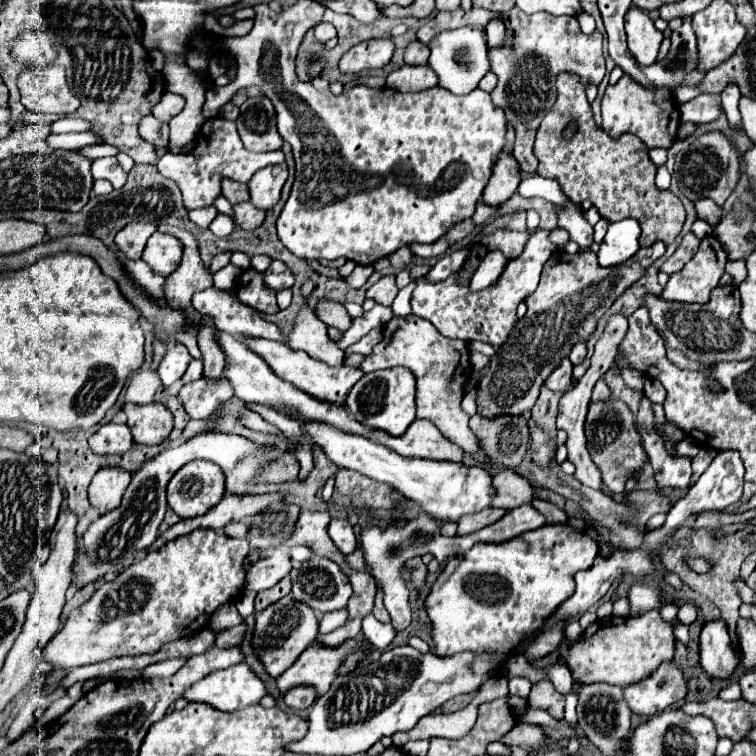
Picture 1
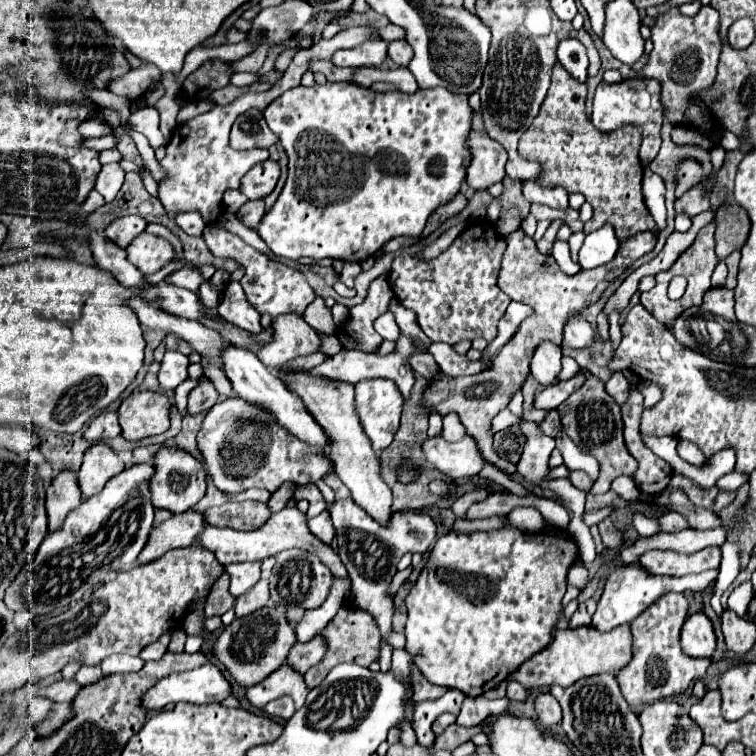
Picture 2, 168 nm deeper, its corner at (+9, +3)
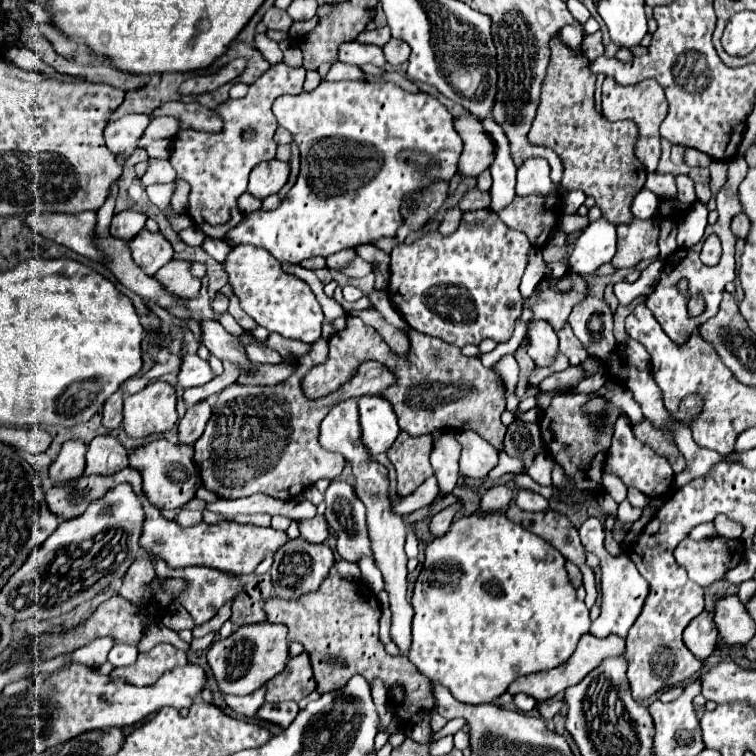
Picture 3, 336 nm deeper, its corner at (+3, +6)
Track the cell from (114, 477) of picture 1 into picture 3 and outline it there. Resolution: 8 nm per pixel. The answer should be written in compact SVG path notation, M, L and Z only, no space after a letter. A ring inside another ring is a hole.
M110 435L94 437L92 443L88 445L84 475L112 475L120 471L122 465L116 461L118 455L128 455L128 451L122 447L122 443L116 437Z

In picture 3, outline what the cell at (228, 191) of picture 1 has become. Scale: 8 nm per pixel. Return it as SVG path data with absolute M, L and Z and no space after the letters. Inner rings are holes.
M242 193L242 197L238 199L238 207L240 207L240 211L242 211L244 215L250 215L250 213L258 211L260 205L262 205L262 201L260 201L258 197L250 195L250 193Z

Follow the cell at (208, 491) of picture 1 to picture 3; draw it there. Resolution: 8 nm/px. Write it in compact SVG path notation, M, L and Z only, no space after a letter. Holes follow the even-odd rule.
M156 439L148 445L142 445L132 451L128 457L128 465L132 469L138 469L142 475L144 483L144 495L150 493L148 501L158 507L158 509L176 509L184 507L192 497L194 491L200 487L200 477L198 477L198 467L194 467L192 459L192 447L188 445L174 445L168 439Z

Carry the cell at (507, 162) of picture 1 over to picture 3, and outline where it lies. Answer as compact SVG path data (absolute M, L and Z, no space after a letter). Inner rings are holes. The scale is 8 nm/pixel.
M460 115L454 119L454 129L464 141L464 151L458 161L458 169L468 175L476 177L482 169L490 167L494 161L494 145L486 131L482 129L482 123L476 121L472 115Z

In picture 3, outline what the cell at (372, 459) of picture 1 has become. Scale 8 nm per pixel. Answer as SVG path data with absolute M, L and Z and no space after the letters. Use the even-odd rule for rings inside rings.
M202 319L202 345L208 347L212 355L218 359L226 359L236 363L240 369L252 367L250 361L246 361L246 353L242 353L242 343L224 331L224 327L216 319Z

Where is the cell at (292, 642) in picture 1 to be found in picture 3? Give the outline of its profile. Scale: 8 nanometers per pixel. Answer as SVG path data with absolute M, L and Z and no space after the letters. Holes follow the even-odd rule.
M256 623L244 625L234 631L230 637L212 643L208 649L208 665L214 673L220 693L224 695L248 695L260 689L266 681L274 675L282 673L288 663L288 643L286 643L286 627L284 625L270 625L270 623Z

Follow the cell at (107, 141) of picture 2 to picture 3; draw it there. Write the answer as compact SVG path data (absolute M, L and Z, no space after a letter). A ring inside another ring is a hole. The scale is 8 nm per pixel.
M158 117L154 119L146 133L142 135L142 141L140 141L140 147L146 147L148 143L156 141L156 139L170 139L178 133L178 121L174 117Z

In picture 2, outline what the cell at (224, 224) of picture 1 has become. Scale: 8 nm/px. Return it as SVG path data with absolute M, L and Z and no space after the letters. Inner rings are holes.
M208 224L204 228L202 236L204 236L204 240L206 240L206 244L208 244L208 248L212 250L214 256L234 258L246 268L246 274L240 280L240 284L242 284L242 288L246 292L248 302L252 306L256 306L260 314L268 312L272 318L276 318L282 312L298 312L298 314L302 314L306 310L306 306L314 300L316 294L308 286L308 282L306 282L302 272L298 272L294 268L288 268L288 266L284 266L284 264L280 264L276 260L270 260L266 254L254 250L252 246L242 242L238 236L222 230L218 224Z

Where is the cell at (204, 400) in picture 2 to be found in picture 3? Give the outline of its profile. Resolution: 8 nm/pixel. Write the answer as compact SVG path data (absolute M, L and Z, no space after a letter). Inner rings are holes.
M200 401L198 405L190 407L178 423L178 443L194 445L200 439L210 415L212 415L212 407L206 401Z

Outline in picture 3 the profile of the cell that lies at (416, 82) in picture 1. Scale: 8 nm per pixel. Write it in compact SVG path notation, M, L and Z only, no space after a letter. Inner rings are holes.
M332 63L330 71L322 77L322 81L342 81L342 79L364 79L364 73L356 65L346 65L346 63Z

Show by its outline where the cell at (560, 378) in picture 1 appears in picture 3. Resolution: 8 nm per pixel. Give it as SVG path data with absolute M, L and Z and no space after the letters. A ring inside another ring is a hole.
M530 321L528 345L528 355L536 365L550 365L550 361L554 361L554 353L558 351L556 331L546 321Z

